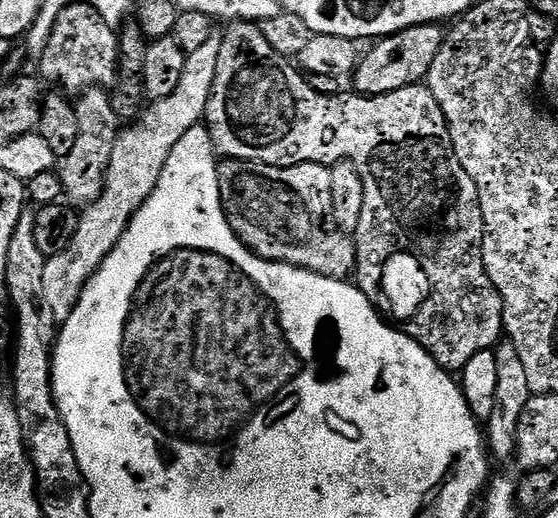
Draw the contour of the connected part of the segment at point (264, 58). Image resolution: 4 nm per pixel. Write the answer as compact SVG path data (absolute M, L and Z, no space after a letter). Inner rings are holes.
M233 22L226 28L229 29L223 32L219 46L219 66L215 66L215 86L211 86L211 98L207 102L203 121L205 127L209 129L213 150L218 157L226 160L245 160L248 164L266 164L276 168L290 168L296 164L323 164L326 166L342 162L354 164L359 178L363 182L363 194L365 195L359 226L355 233L357 245L356 287L361 289L362 294L373 303L373 307L381 313L386 321L392 322L415 343L425 347L433 361L450 374L460 373L461 369L467 366L467 362L471 362L471 358L475 358L475 354L490 351L503 336L501 323L503 302L499 298L495 286L489 281L489 276L485 273L483 266L483 254L481 253L483 210L475 182L471 182L467 170L463 170L463 166L455 158L453 143L449 137L449 127L445 124L445 115L439 102L435 102L431 90L424 83L420 83L408 84L391 94L382 96L362 96L360 94L352 94L353 96L349 97L345 97L344 94L324 96L312 88L308 79L286 57L271 50L271 45L268 44L267 38L263 38L261 29L256 23Z

